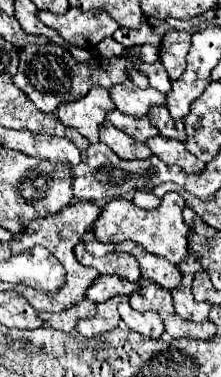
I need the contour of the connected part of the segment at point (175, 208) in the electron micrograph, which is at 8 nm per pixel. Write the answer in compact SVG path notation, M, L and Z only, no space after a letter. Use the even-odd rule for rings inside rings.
M168 192L162 198L162 204L154 210L142 210L126 198L114 198L104 206L102 214L98 216L96 226L94 226L94 236L98 242L132 240L132 242L140 244L142 248L146 248L146 252L160 256L160 258L166 258L172 264L180 264L184 260L184 256L188 256L188 250L186 250L188 228L182 220L184 206L186 206L184 198L176 192Z

